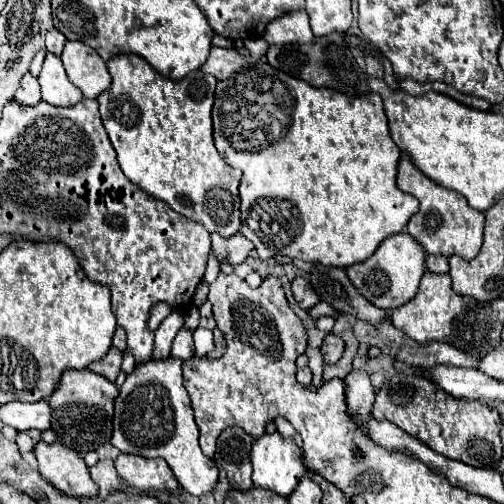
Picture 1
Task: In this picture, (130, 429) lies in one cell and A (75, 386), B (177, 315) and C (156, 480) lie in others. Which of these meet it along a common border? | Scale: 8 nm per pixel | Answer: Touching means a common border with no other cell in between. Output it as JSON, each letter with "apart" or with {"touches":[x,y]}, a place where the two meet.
{"A":{"touches":[113,415]},"B":{"touches":[160,358]},"C":{"touches":[155,457]}}

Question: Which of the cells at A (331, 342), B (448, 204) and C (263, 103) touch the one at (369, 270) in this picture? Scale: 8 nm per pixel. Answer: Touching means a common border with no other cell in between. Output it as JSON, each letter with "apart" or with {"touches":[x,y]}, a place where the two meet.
{"A":"apart","B":{"touches":[416,241]},"C":{"touches":[375,249]}}

